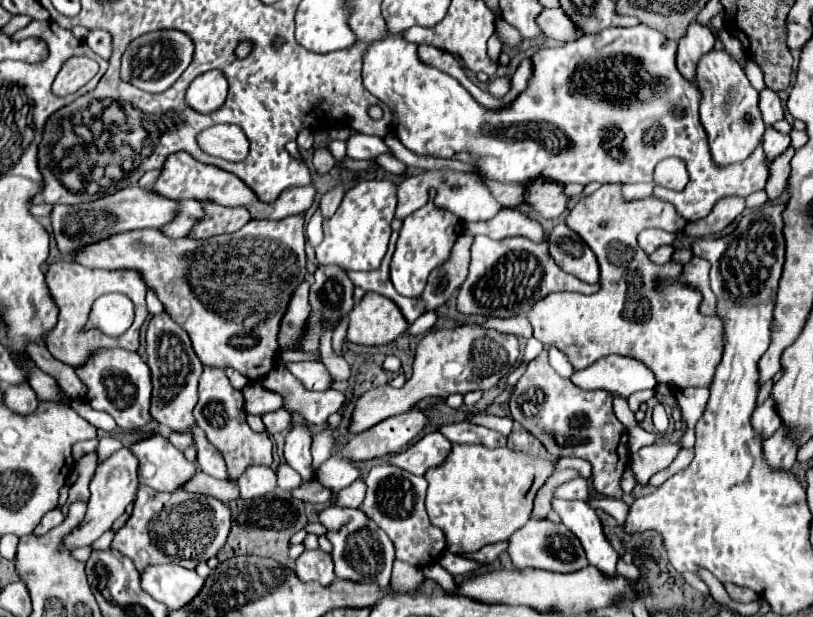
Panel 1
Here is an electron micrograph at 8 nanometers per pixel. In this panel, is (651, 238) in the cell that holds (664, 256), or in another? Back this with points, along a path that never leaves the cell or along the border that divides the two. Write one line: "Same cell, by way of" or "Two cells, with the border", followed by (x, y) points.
Two cells, with the border (649, 256), (652, 253), (654, 253), (654, 251), (656, 251), (658, 247), (673, 246)

